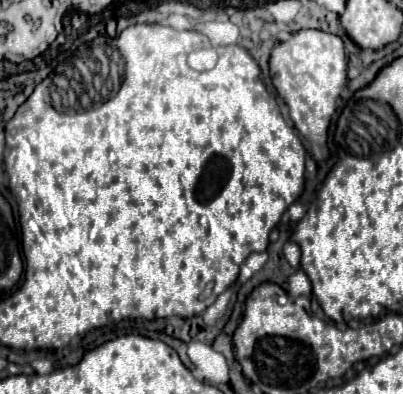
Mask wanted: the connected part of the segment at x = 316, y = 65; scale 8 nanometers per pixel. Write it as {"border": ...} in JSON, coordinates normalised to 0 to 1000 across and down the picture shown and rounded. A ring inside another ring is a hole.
{"border":[[[774,71],[725,81],[720,96],[710,107],[690,107],[670,137],[675,213],[720,274],[720,299],[730,305],[734,330],[769,360],[784,411],[814,401],[809,345],[824,289],[834,284],[834,254],[864,203],[859,162],[864,152],[844,91]]]}

